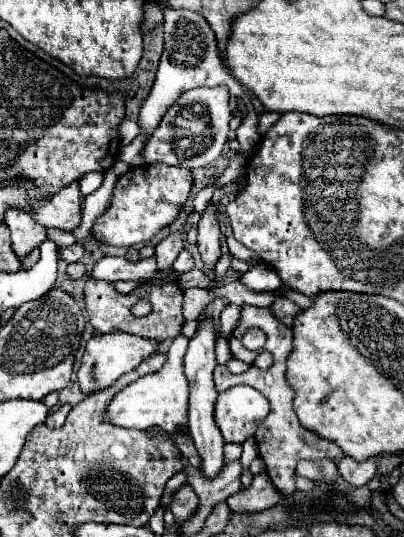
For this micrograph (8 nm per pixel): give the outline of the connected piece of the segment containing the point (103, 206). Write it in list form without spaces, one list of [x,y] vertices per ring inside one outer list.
[[[109,170],[105,174],[105,182],[91,192],[89,196],[85,196],[85,206],[83,206],[83,220],[95,224],[95,218],[99,218],[99,214],[103,214],[111,202],[111,194],[113,194],[113,186],[117,182],[117,176],[113,170]]]

